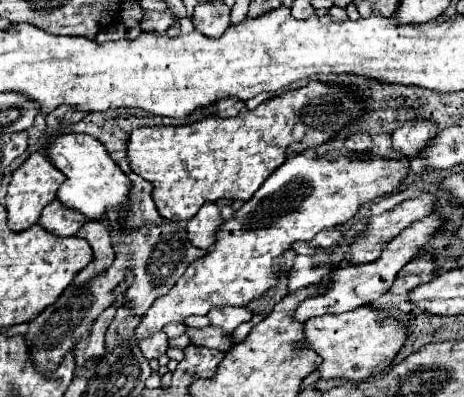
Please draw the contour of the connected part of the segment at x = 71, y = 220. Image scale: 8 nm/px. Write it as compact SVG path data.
M57 198L53 200L53 204L45 206L45 212L41 212L39 224L59 236L73 236L83 224L87 222L87 218L71 208L65 208Z

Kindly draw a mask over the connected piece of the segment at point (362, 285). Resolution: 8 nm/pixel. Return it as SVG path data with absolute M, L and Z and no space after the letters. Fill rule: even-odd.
M435 214L425 216L423 220L417 220L415 224L411 224L409 228L405 228L397 238L389 240L381 252L381 258L377 258L375 262L367 262L361 266L343 266L343 268L333 268L323 280L323 294L317 294L313 298L307 298L299 304L299 308L293 314L293 320L297 322L305 322L313 316L323 316L323 314L341 314L347 310L355 310L363 304L369 304L373 300L377 300L381 294L385 294L397 272L417 256L417 250L429 240L429 236L433 232L437 232L441 228L441 218Z

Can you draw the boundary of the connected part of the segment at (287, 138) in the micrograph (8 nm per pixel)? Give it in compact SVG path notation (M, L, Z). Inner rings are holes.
M313 80L303 88L291 88L281 96L269 98L255 110L241 110L233 118L207 116L185 126L135 128L129 138L127 158L131 170L153 184L153 202L159 214L173 222L189 220L205 202L215 202L219 198L243 202L249 200L261 188L261 184L285 162L289 150L305 152L331 142L343 128L367 114L365 106L367 100L361 98L357 88L343 88L337 84L323 84Z

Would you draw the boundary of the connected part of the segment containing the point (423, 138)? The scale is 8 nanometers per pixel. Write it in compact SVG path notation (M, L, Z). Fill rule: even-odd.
M409 120L403 128L393 132L393 150L405 160L415 158L431 138L431 130L433 122Z

